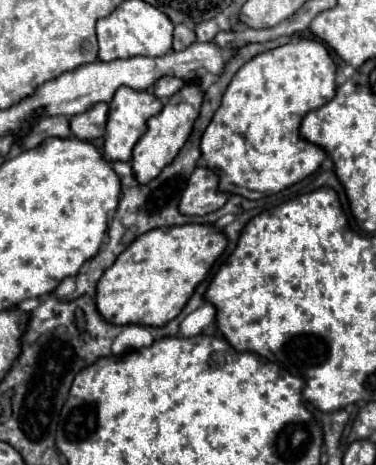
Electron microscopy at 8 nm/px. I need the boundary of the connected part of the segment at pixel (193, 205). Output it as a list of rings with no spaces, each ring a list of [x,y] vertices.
[[[198,167],[190,179],[188,185],[182,193],[180,199],[180,213],[182,215],[206,215],[216,209],[220,209],[226,203],[226,193],[218,191],[218,177],[206,169]]]

